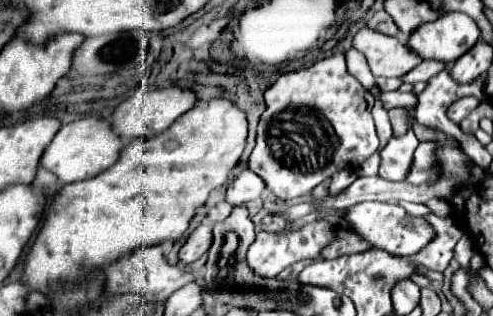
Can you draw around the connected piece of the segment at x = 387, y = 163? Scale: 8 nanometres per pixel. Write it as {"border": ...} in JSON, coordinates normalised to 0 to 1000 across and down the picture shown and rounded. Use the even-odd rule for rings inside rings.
{"border":[[[826,351],[830,373],[830,411],[824,430],[815,437],[791,437],[791,449],[783,456],[783,468],[775,475],[775,519],[771,519],[771,557],[787,563],[787,570],[807,570],[819,576],[832,551],[836,532],[836,506],[840,506],[840,475],[848,462],[848,437],[844,437],[838,411],[840,377]]]}

